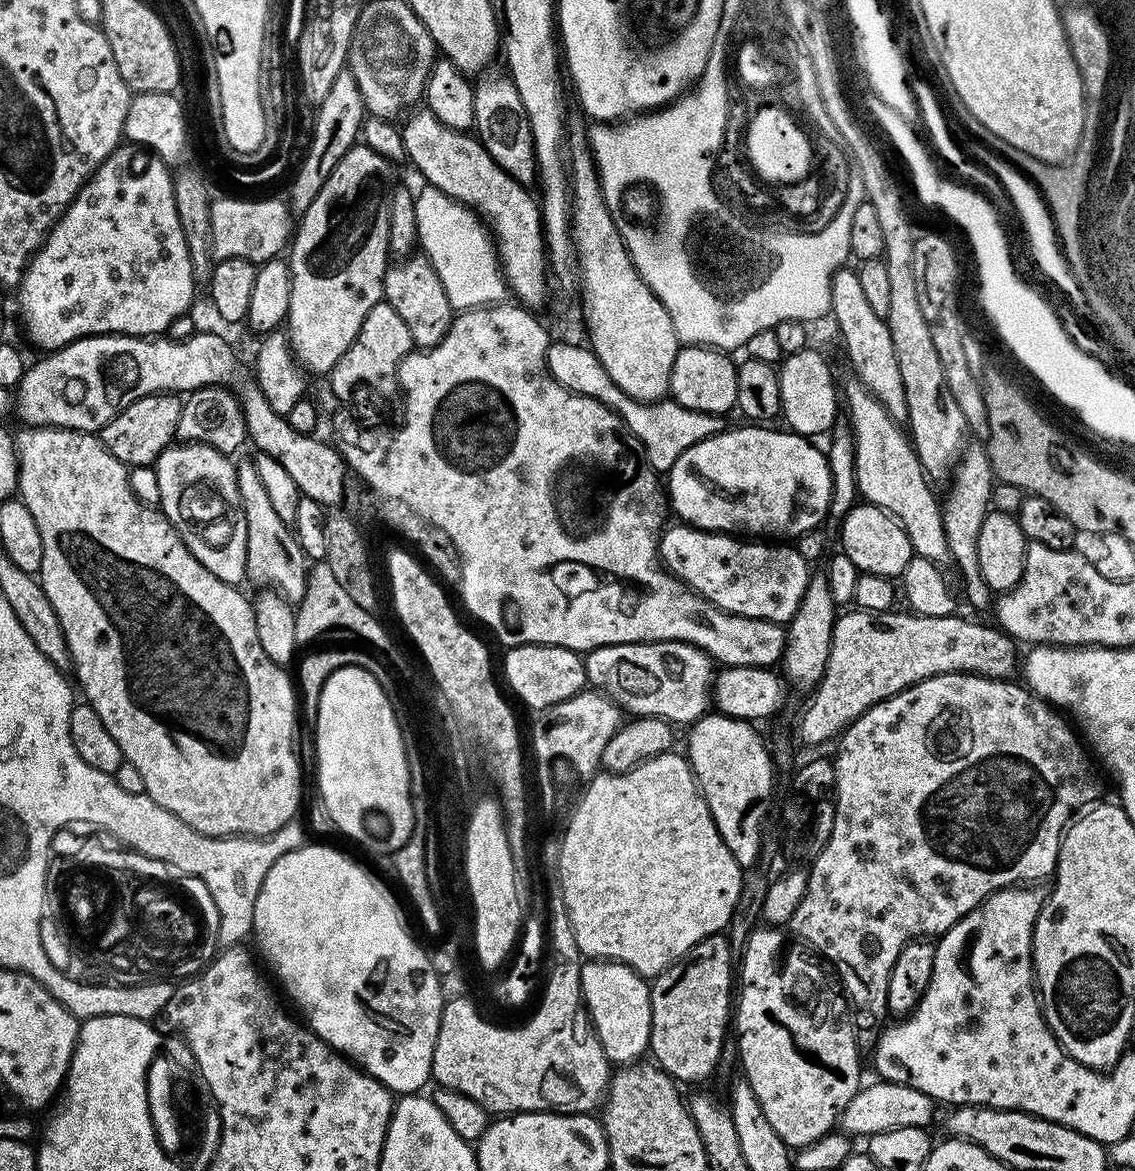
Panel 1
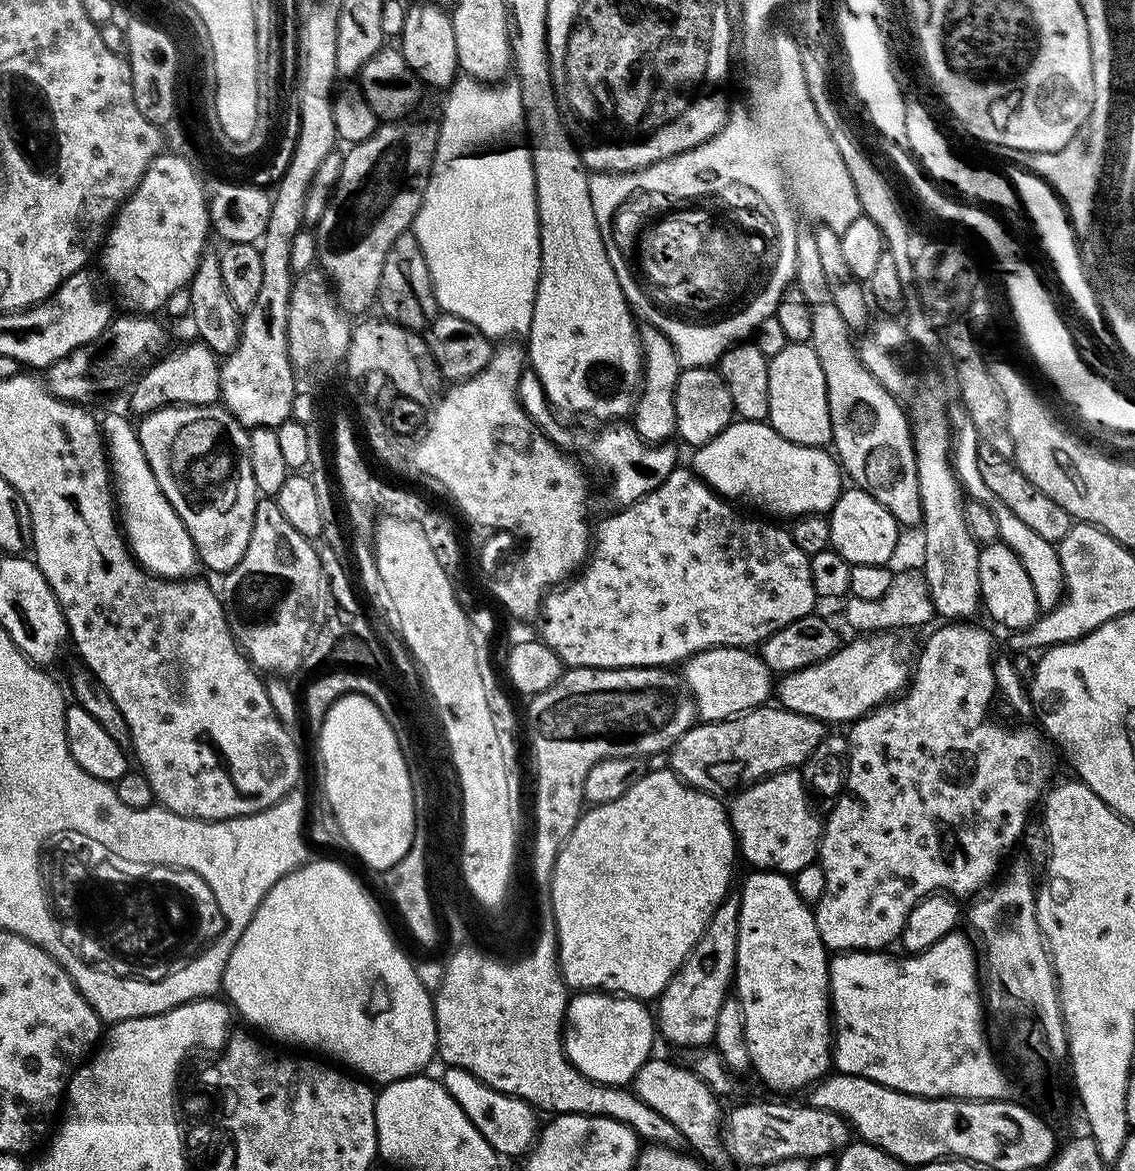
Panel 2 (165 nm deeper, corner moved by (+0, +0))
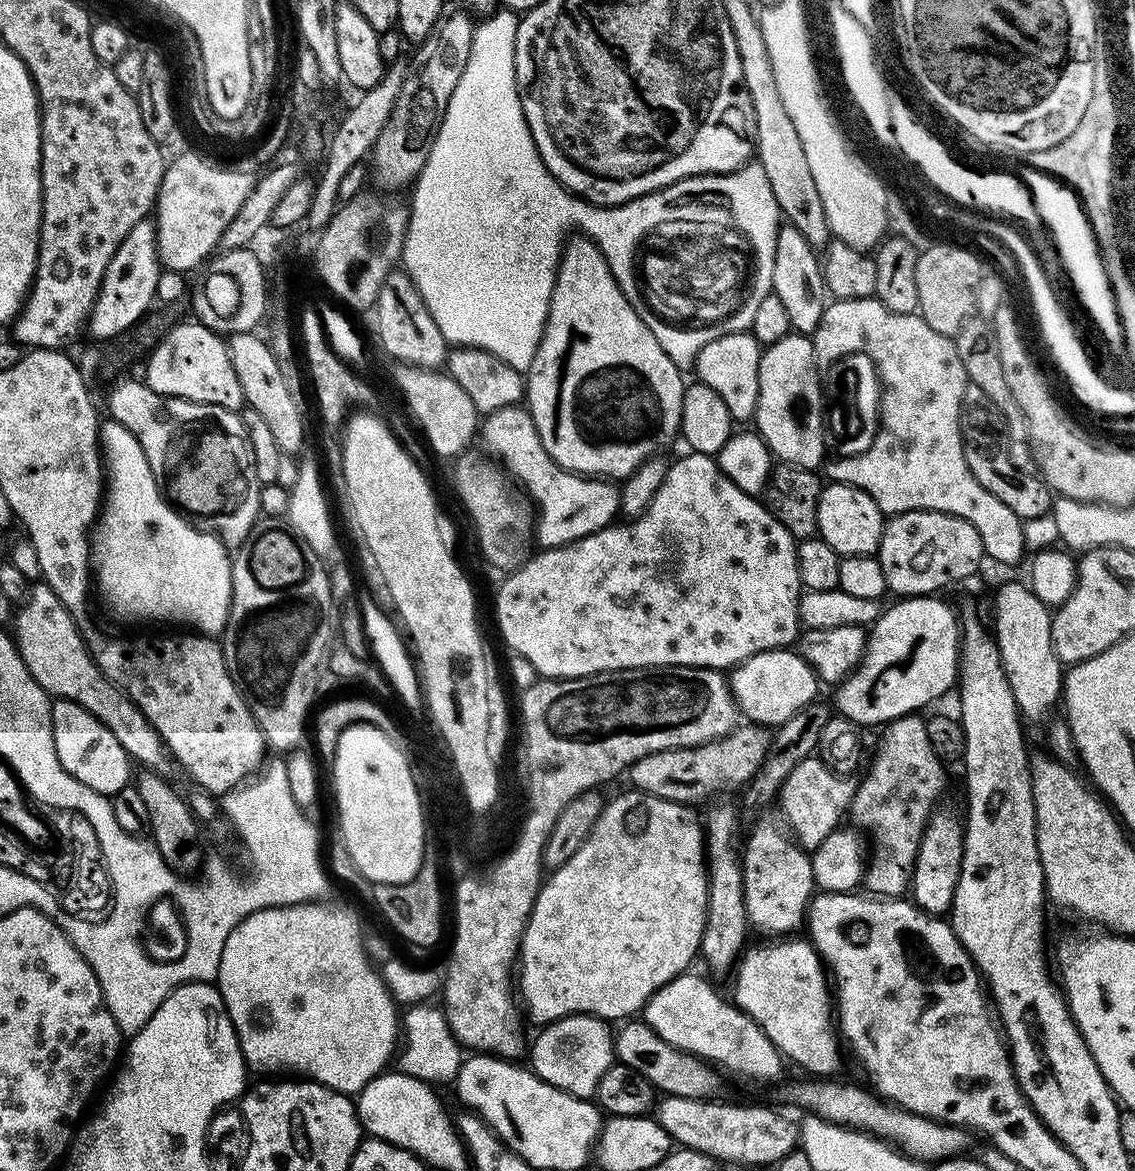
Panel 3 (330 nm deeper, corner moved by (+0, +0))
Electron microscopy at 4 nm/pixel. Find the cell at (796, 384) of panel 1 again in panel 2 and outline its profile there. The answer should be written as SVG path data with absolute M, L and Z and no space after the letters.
M788 342L768 361L770 370L770 414L767 423L782 438L795 444L824 448L832 444L830 406L827 405L826 377L810 343Z

